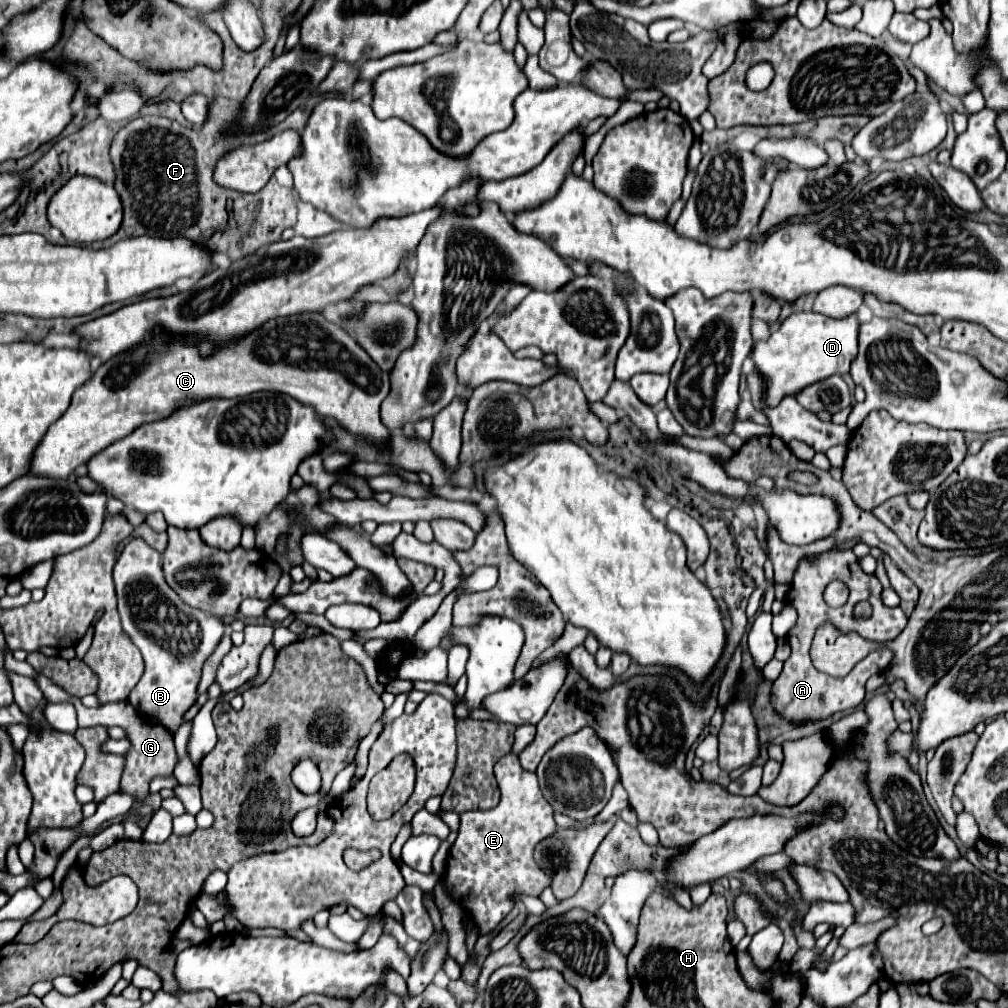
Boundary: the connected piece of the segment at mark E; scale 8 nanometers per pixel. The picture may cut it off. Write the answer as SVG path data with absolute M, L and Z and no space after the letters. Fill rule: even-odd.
M514 753L504 755L494 773L500 785L500 803L484 811L460 813L458 839L446 861L444 887L450 897L470 915L480 935L492 931L514 907L512 893L538 895L550 885L550 877L534 863L534 845L556 831L554 811L544 799L536 773L520 767Z

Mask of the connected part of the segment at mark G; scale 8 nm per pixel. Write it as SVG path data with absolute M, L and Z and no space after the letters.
M38 675L36 679L38 687L42 689L44 697L50 703L72 703L76 713L78 713L78 725L80 727L96 727L96 725L104 725L104 727L122 727L126 731L126 739L130 741L130 749L126 751L124 759L126 759L126 771L122 775L122 793L134 795L136 801L142 801L148 795L148 783L156 777L156 775L170 775L174 771L176 765L176 751L174 751L174 741L172 735L158 725L150 725L146 723L136 709L128 703L128 701L120 701L120 703L106 703L100 709L88 709L82 705L82 701L78 697L72 697L70 693L66 693L62 687L58 687L56 683L52 683L50 679L46 679L44 675Z

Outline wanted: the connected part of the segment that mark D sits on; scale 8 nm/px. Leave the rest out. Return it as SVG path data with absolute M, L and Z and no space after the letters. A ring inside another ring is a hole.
M814 311L792 313L782 321L768 339L758 341L752 349L752 361L756 371L764 377L766 407L776 407L786 395L798 395L810 383L818 383L832 375L846 375L850 363L858 351L858 319L850 315L846 319L830 319Z

